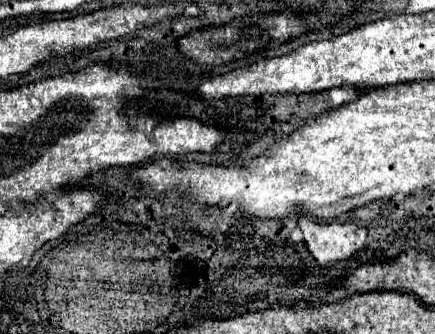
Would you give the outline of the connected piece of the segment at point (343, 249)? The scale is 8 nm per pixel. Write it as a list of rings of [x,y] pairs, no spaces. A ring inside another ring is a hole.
[[[299,217],[307,249],[321,267],[331,267],[341,261],[353,259],[364,249],[367,229],[355,227],[353,223],[313,223],[309,217]]]

